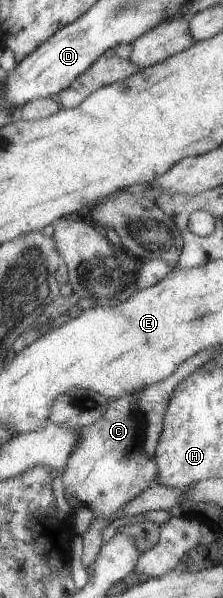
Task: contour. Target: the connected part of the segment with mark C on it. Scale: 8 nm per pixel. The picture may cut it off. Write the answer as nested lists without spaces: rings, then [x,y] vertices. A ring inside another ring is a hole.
[[[137,393],[107,400],[107,409],[95,423],[79,429],[81,439],[66,461],[61,473],[65,495],[75,496],[92,511],[88,528],[82,536],[81,565],[89,570],[102,547],[101,531],[129,500],[145,491],[157,477],[157,465],[143,451],[144,421],[136,404]]]

